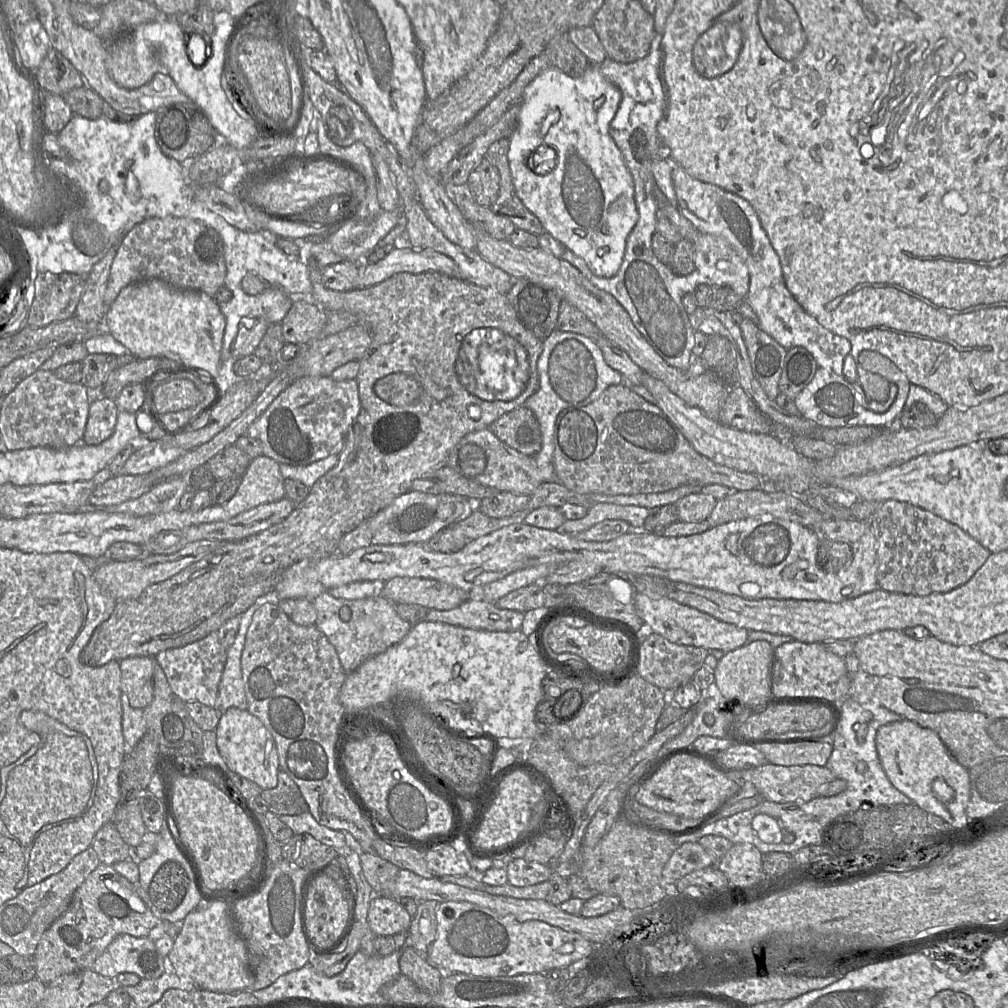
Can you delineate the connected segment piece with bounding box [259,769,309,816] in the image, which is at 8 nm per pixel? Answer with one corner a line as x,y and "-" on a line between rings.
279,769
277,779
275,788
262,790
259,795
265,801
268,811
276,816
298,816
309,812
297,785
283,770

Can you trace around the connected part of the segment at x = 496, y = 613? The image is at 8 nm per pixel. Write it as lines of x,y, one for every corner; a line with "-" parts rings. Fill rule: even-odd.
471,599
451,610
429,610
425,617
427,622
493,632
521,630
523,619
524,613
520,611
502,609
496,603
485,600

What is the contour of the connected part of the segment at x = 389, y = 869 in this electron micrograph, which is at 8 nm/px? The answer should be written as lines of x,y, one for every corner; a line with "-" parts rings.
363,853
360,862
366,880
376,895
394,896
399,867
378,855

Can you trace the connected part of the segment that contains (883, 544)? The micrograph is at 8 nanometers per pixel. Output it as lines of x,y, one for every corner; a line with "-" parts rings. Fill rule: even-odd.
886,500
869,520
877,540
877,582
879,588
894,593
927,596
949,592
968,582
992,554
960,527
910,503

